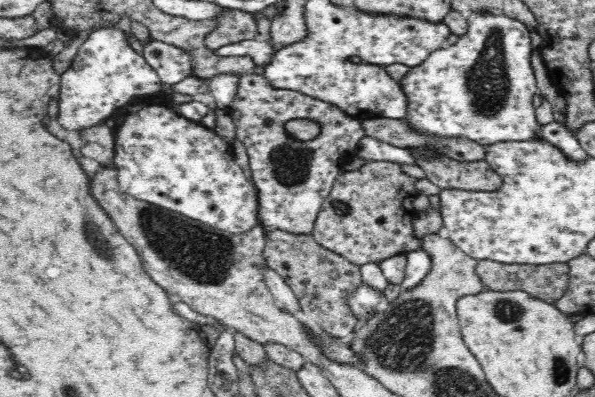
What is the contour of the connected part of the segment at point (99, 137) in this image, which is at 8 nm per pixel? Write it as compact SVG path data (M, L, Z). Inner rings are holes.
M104 123L79 130L83 155L99 162L101 166L113 168L114 132L115 129L105 126Z

